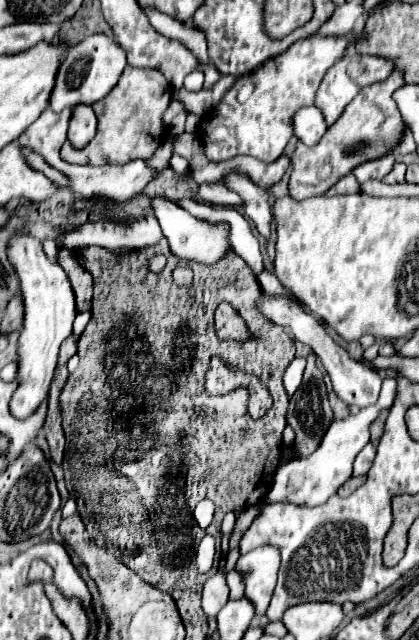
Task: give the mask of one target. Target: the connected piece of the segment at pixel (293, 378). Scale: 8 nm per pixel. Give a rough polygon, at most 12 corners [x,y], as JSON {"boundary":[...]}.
{"boundary":[[294,358],[284,372],[289,400],[302,384],[305,358]]}

